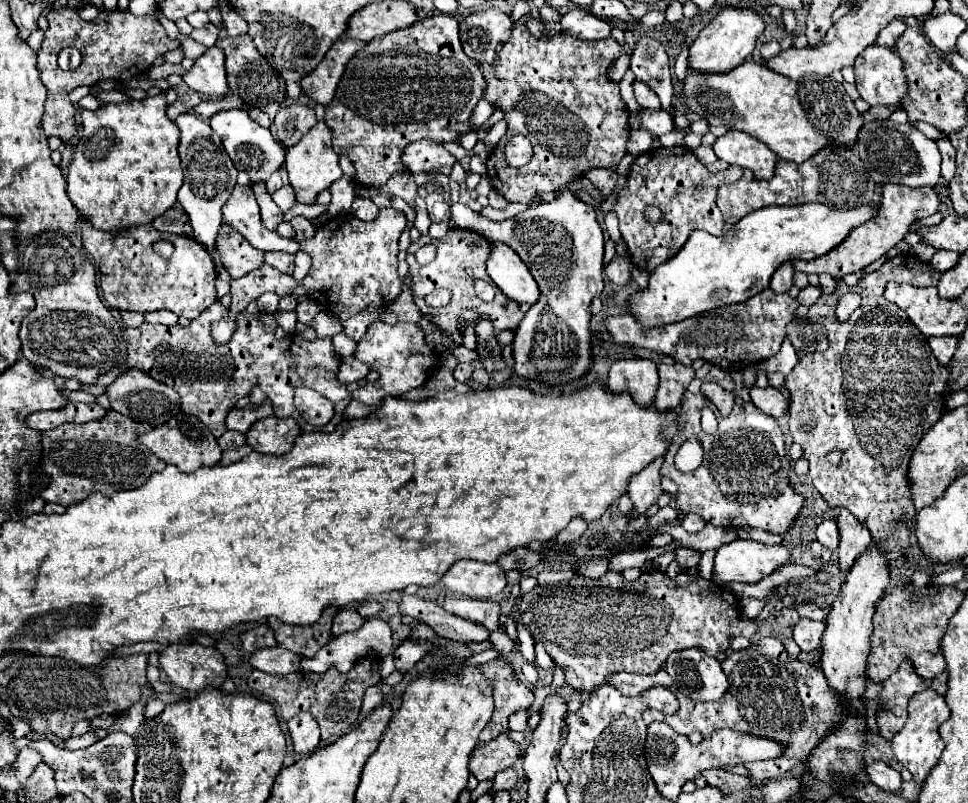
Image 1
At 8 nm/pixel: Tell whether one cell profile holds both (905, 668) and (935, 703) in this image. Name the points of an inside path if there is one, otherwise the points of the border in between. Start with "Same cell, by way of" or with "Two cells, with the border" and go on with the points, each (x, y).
Two cells, with the border (890, 741), (907, 723), (908, 703), (911, 696), (926, 690), (929, 684)

